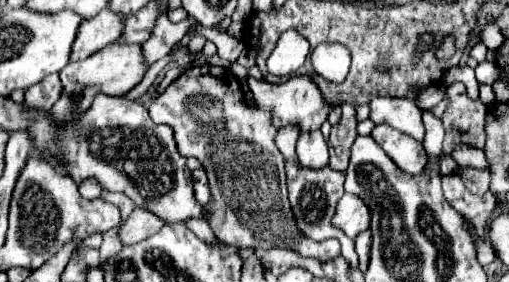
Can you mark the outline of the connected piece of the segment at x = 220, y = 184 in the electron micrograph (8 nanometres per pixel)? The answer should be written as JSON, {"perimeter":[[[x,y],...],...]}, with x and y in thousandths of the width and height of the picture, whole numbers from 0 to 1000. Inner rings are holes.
{"perimeter":[[[381,227],[354,262],[291,383],[295,418],[303,433],[330,440],[342,461],[342,496],[350,539],[358,553],[381,553],[397,574],[397,596],[409,617],[413,652],[413,716],[401,730],[401,780],[420,816],[432,858],[468,872],[468,879],[574,879],[585,887],[593,908],[617,908],[629,922],[660,915],[668,901],[668,858],[660,844],[637,858],[593,858],[585,837],[585,809],[574,794],[566,681],[562,681],[562,617],[558,617],[558,553],[546,532],[538,489],[542,454],[534,447],[530,390],[487,383],[479,355],[479,326],[472,312],[472,284],[448,248],[432,234],[393,234]]]}

